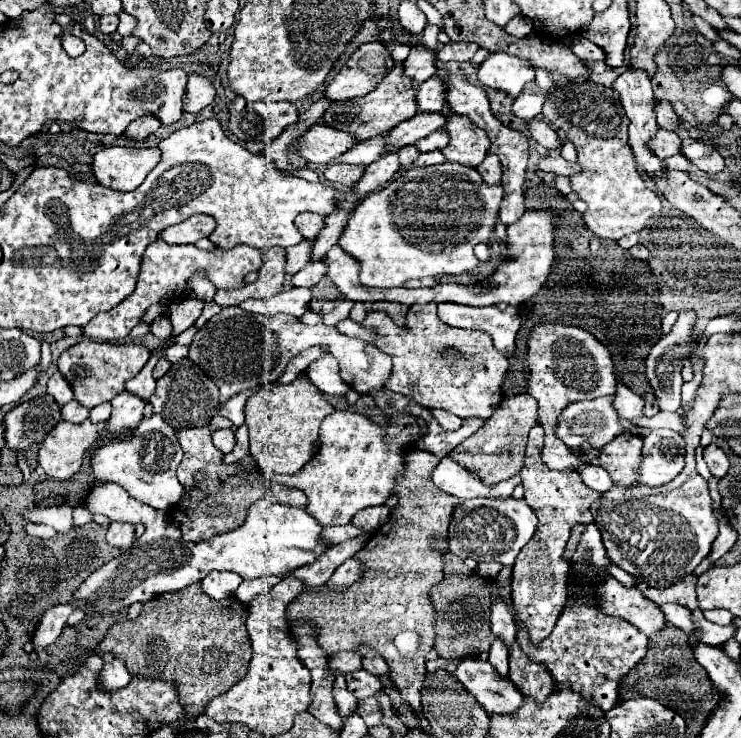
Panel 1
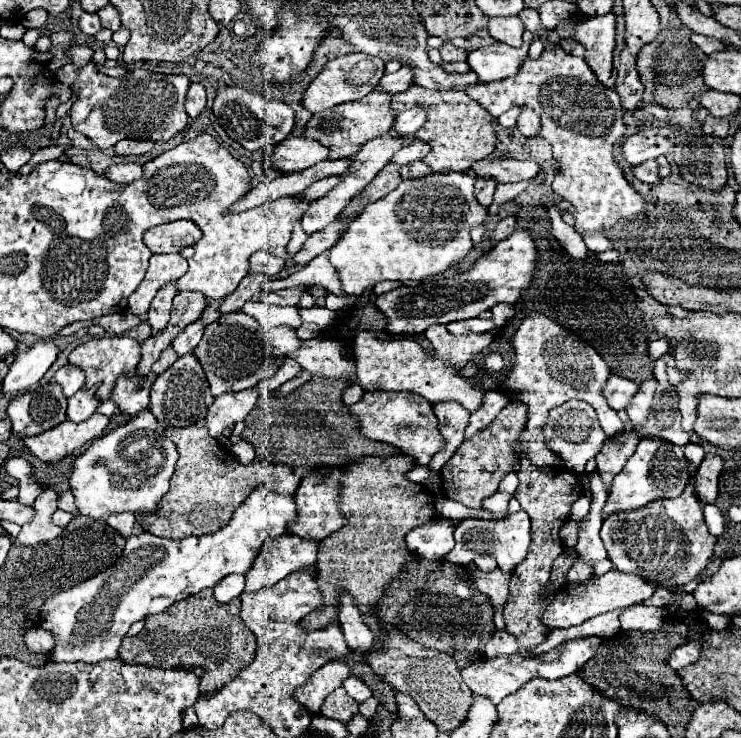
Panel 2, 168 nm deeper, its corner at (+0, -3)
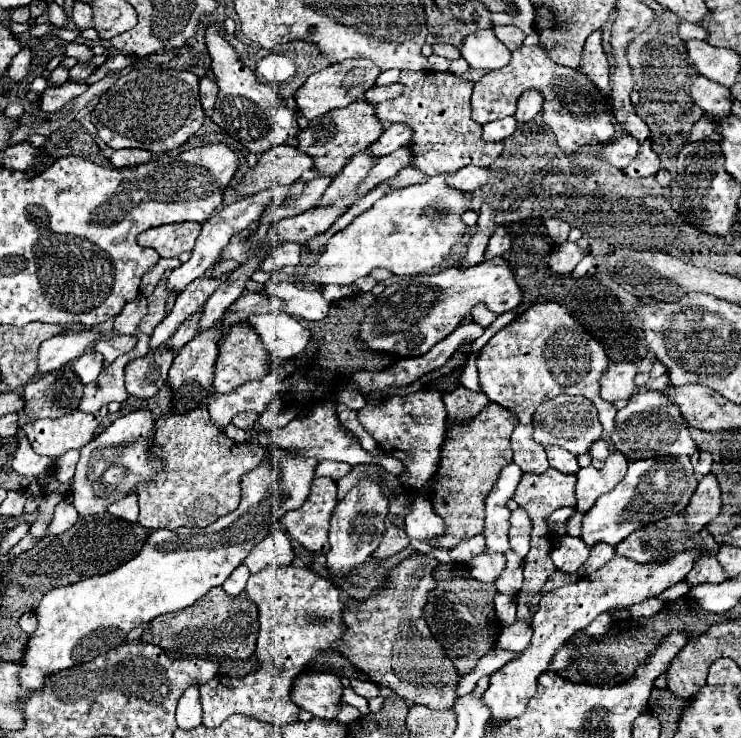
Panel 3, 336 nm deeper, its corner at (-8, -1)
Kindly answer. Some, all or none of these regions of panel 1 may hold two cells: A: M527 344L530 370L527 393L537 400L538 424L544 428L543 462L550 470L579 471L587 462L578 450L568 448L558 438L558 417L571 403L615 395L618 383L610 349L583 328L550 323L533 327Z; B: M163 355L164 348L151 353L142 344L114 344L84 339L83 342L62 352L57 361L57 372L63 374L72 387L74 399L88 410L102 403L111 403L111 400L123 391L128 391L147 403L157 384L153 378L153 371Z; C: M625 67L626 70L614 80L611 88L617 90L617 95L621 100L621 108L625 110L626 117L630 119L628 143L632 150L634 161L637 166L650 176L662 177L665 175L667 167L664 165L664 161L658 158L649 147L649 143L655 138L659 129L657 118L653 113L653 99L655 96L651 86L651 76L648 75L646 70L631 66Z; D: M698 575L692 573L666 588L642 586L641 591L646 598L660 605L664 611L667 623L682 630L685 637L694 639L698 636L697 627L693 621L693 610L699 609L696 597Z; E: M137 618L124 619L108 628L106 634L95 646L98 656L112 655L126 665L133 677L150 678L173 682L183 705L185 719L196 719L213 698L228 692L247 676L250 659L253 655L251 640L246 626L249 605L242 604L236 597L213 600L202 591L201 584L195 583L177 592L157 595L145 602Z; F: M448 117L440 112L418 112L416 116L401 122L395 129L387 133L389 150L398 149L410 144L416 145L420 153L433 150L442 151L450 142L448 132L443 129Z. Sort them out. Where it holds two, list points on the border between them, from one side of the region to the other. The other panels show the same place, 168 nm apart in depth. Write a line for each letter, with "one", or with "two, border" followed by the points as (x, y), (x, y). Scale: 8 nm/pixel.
A: one
B: two, border (151, 353), (141, 369), (124, 385), (125, 390)
C: one
D: two, border (660, 605), (666, 602), (676, 602), (685, 605), (691, 611)
E: one
F: two, border (442, 129), (432, 131), (422, 137), (416, 144)

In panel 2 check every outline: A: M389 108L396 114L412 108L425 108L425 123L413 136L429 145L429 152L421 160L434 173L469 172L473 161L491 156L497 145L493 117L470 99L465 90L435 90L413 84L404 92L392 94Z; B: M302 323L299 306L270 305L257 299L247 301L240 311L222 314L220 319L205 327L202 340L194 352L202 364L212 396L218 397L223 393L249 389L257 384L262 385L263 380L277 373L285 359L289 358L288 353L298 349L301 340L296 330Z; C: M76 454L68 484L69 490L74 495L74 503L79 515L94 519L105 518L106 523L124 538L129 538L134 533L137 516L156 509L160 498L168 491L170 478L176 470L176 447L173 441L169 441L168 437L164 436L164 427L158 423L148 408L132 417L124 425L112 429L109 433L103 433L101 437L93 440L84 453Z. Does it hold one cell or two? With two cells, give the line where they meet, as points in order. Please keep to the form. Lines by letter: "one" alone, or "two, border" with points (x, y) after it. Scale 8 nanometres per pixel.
A: one
B: two, border (240, 310), (251, 316), (265, 329), (284, 325), (295, 330)
C: two, border (136, 516), (130, 511), (123, 510), (112, 512), (105, 518)

